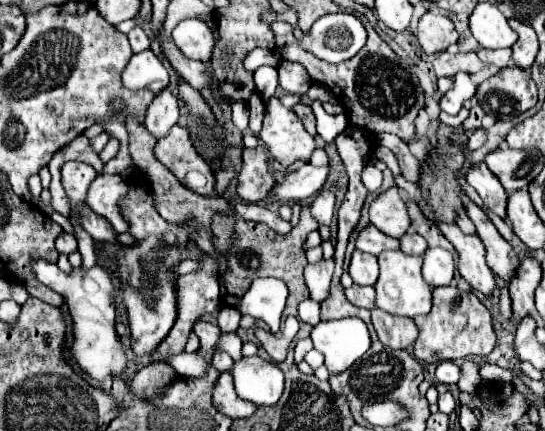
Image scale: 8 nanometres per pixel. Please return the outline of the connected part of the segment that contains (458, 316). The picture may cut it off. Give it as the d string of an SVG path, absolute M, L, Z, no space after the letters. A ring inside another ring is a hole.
M456 286L434 288L432 310L426 316L416 318L420 336L414 344L414 356L420 362L436 364L444 360L458 360L466 356L488 356L496 346L496 334L488 308L472 292L460 292Z

